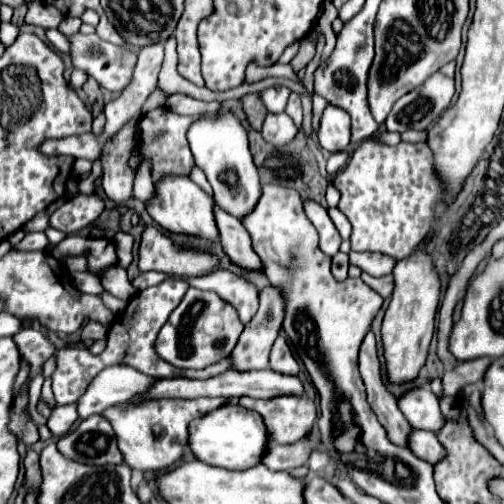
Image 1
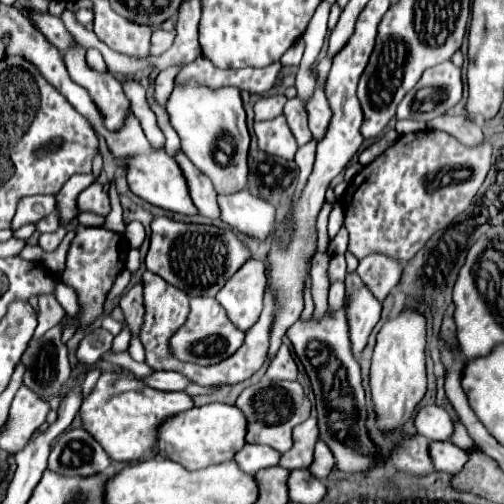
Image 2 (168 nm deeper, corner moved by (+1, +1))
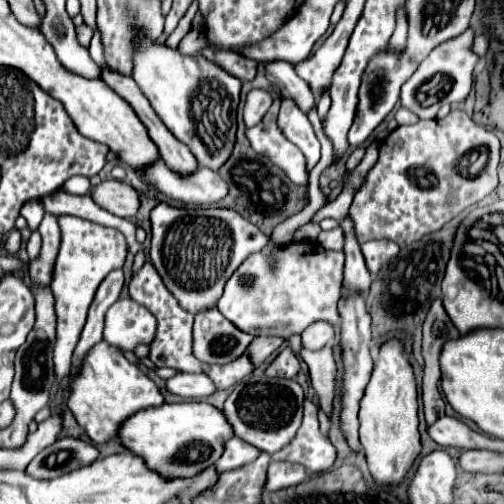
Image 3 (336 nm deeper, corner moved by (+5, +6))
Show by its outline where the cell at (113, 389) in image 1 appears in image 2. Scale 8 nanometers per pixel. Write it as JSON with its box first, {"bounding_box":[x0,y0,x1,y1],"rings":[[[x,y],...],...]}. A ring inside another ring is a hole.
{"bounding_box":[144,371,190,391],"rings":[[[156,371],[150,377],[144,377],[144,381],[150,387],[162,389],[162,391],[184,391],[190,385],[190,379],[176,371]]]}

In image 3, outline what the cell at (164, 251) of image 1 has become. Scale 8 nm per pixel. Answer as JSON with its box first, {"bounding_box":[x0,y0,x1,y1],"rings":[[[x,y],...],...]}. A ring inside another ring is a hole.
{"bounding_box":[150,202,268,314],"rings":[[[162,202],[150,212],[150,220],[150,260],[164,280],[166,288],[174,294],[180,306],[192,314],[216,306],[216,300],[222,296],[224,284],[244,262],[244,258],[268,244],[268,236],[264,236],[254,224],[250,224],[230,208],[184,210],[172,208]]]}

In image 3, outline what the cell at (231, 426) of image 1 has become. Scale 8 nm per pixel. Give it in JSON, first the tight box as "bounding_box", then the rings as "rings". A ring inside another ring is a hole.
{"bounding_box":[118,402,234,476],"rings":[[[180,402],[162,404],[158,408],[146,408],[132,414],[118,432],[122,444],[144,458],[146,466],[162,476],[194,476],[200,470],[212,466],[224,450],[226,438],[234,436],[226,414],[208,402]]]}

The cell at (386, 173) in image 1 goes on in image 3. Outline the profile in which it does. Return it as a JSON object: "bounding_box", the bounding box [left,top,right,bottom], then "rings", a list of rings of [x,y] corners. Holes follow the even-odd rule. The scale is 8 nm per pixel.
{"bounding_box":[350,110,500,246],"rings":[[[452,110],[442,120],[420,120],[412,126],[398,126],[380,146],[378,162],[370,168],[370,174],[366,174],[354,194],[350,220],[354,222],[358,244],[386,238],[398,246],[408,246],[440,230],[446,222],[496,188],[498,158],[500,142],[494,132],[472,122],[462,110]],[[480,146],[488,150],[486,166],[476,176],[460,174],[456,168],[458,160]]]}

